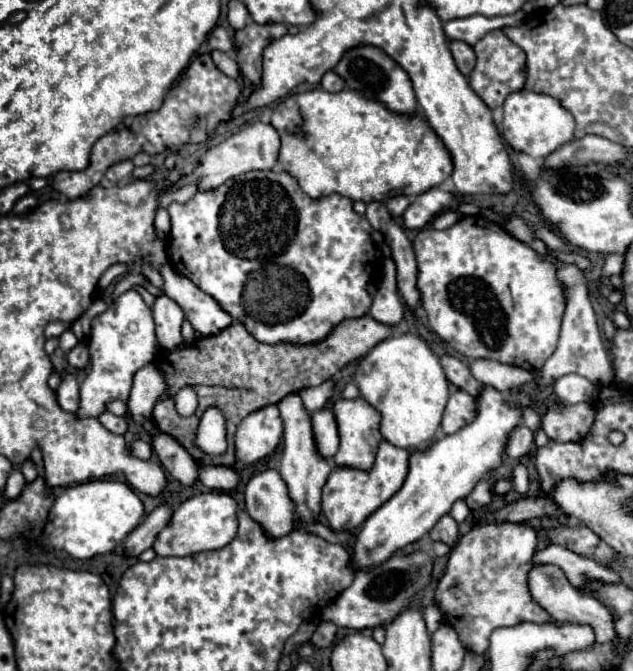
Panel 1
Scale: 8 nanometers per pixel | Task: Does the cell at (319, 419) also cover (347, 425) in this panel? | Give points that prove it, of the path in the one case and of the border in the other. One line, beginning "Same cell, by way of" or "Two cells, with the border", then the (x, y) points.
Two cells, with the border (331, 410), (334, 413), (335, 423), (338, 427), (338, 434), (340, 439), (338, 451), (336, 452), (336, 455), (333, 457), (332, 461)

